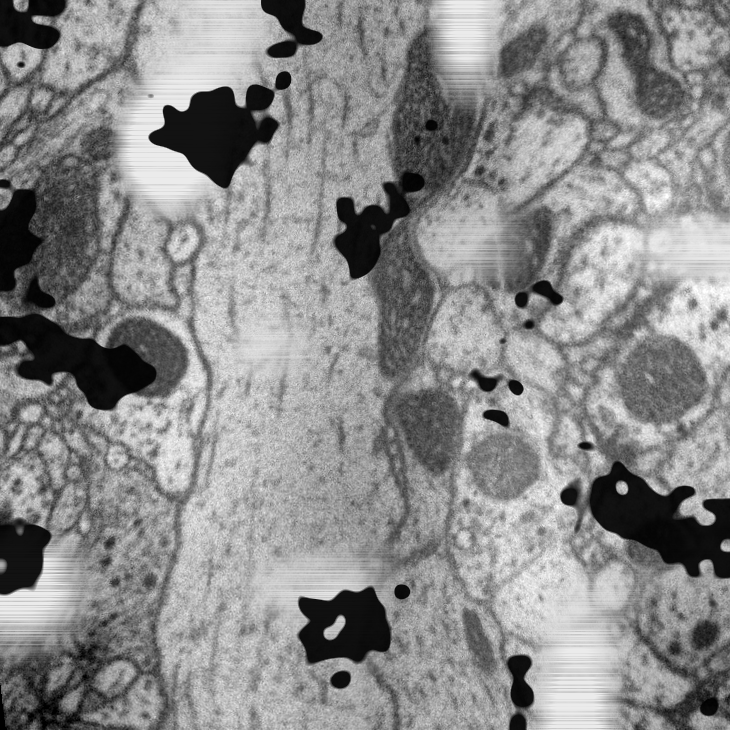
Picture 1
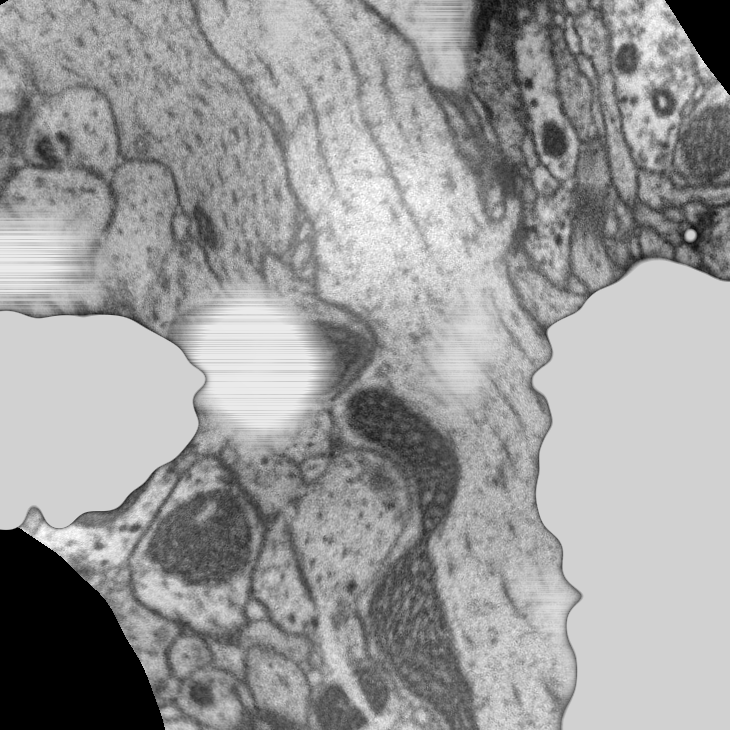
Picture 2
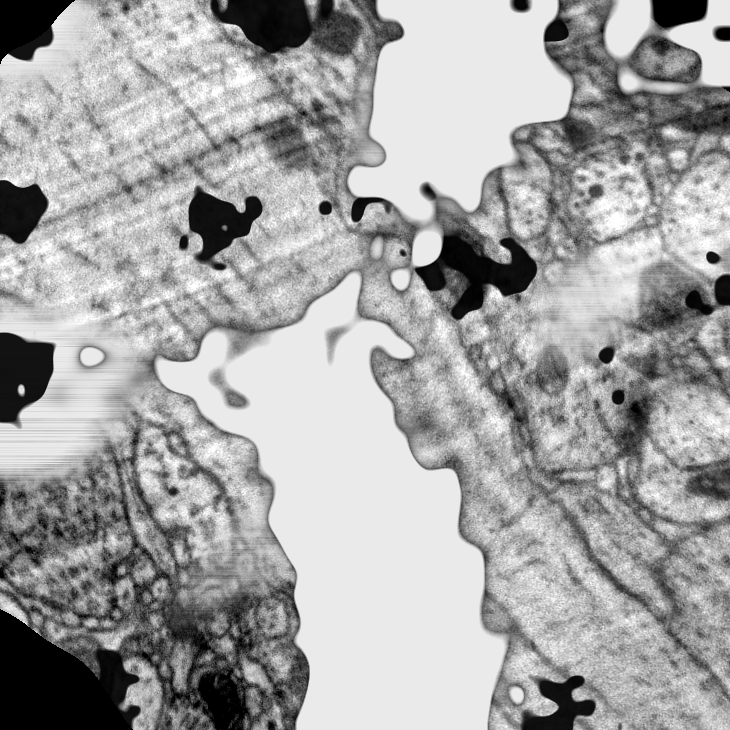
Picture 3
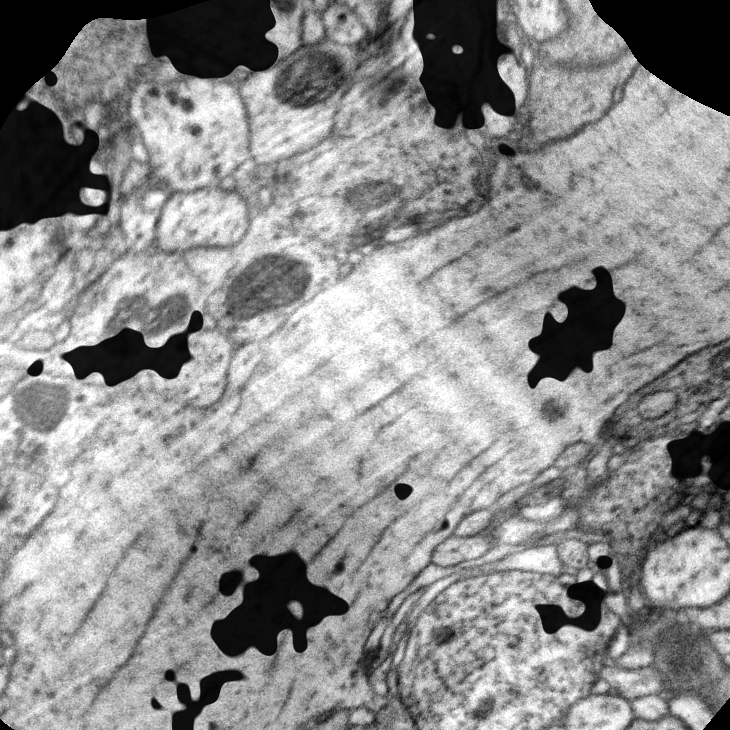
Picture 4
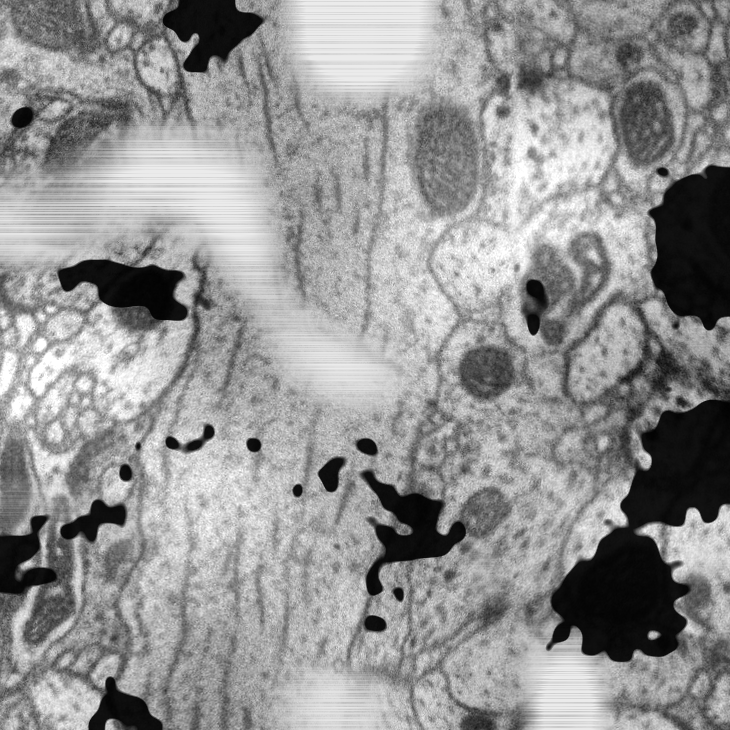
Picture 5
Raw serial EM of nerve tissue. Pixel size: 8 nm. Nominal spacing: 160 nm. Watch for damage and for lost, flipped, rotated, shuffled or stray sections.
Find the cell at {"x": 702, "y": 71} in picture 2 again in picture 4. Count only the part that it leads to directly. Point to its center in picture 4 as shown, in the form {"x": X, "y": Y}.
{"x": 693, "y": 566}

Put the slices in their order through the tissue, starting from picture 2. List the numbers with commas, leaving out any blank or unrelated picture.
2, 1, 5, 3, 4

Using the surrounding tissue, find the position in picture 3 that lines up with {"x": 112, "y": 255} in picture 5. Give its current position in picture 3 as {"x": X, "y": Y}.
{"x": 105, "y": 491}

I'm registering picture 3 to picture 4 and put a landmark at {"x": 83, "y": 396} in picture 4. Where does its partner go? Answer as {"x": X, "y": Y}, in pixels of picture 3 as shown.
{"x": 340, "y": 77}

